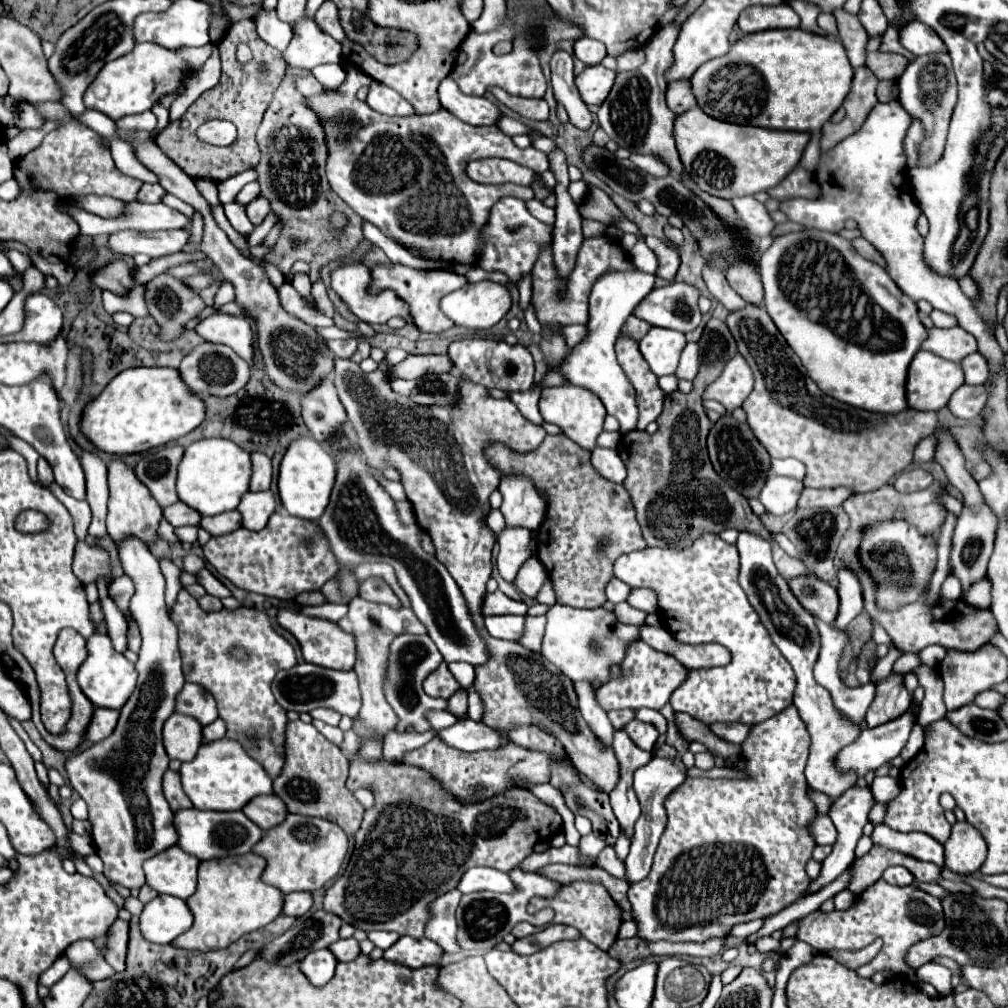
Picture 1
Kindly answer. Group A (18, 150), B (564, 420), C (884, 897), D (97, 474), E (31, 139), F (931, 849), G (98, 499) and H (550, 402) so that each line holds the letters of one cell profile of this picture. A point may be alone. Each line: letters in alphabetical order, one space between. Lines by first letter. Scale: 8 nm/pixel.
A E
B H
C
D G
F

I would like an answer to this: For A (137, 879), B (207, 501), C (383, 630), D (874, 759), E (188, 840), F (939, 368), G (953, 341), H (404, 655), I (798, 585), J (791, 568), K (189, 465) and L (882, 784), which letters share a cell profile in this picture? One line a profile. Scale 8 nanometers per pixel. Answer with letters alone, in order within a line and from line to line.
A
B K
C
D
E
F
G
H
I
J
L

